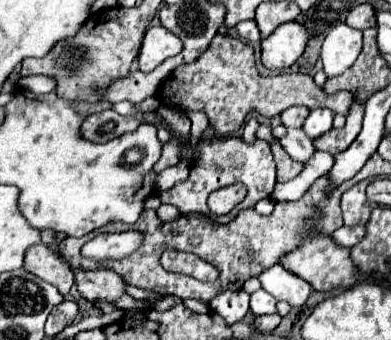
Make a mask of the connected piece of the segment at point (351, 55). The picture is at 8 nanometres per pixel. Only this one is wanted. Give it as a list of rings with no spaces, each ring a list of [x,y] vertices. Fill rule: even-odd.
[[[346,22],[334,24],[322,44],[322,60],[326,76],[338,76],[348,70],[362,48],[362,32],[350,28]]]

